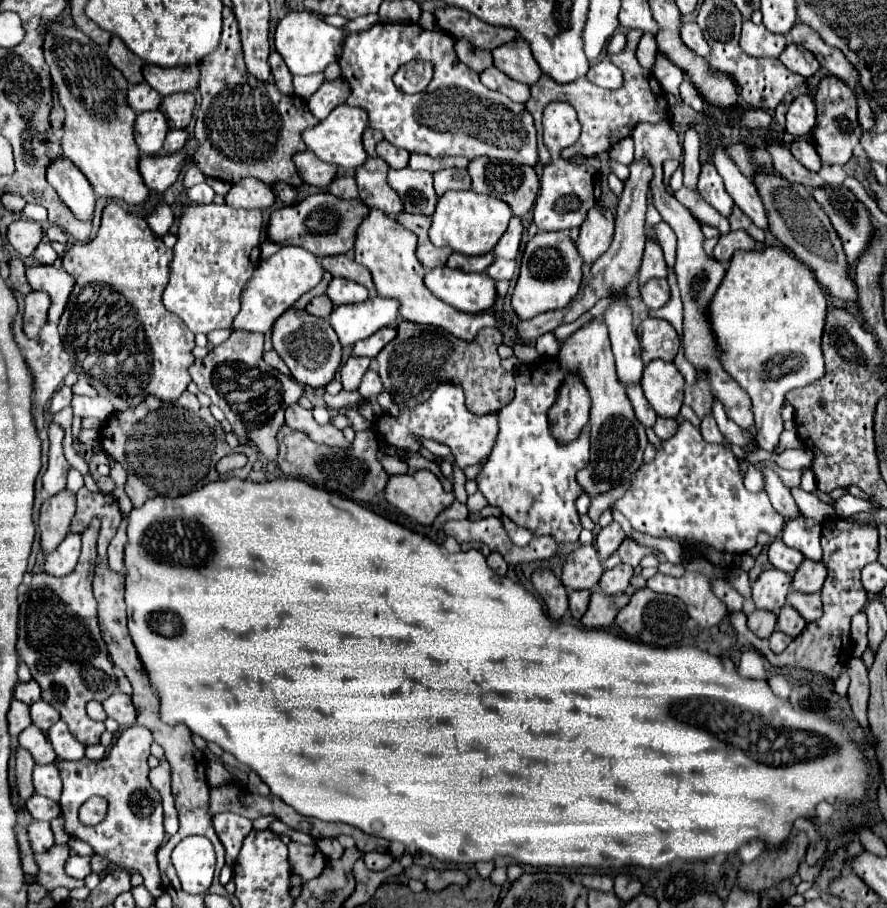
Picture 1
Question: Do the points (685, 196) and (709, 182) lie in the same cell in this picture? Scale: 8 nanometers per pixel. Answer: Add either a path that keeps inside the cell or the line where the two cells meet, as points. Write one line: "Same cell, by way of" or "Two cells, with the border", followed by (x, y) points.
Two cells, with the border (697, 191), (702, 196), (702, 199), (713, 207), (713, 210), (716, 210), (721, 216), (729, 218)

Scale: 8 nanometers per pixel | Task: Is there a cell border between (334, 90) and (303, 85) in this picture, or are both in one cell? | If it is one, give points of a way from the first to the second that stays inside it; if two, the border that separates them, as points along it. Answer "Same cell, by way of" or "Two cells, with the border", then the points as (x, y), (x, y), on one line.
Two cells, with the border (307, 100), (327, 80)

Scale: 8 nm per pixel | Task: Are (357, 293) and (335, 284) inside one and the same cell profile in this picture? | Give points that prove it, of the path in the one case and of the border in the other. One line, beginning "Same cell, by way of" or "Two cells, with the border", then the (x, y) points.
Same cell, by way of (357, 291), (346, 294), (338, 297)

